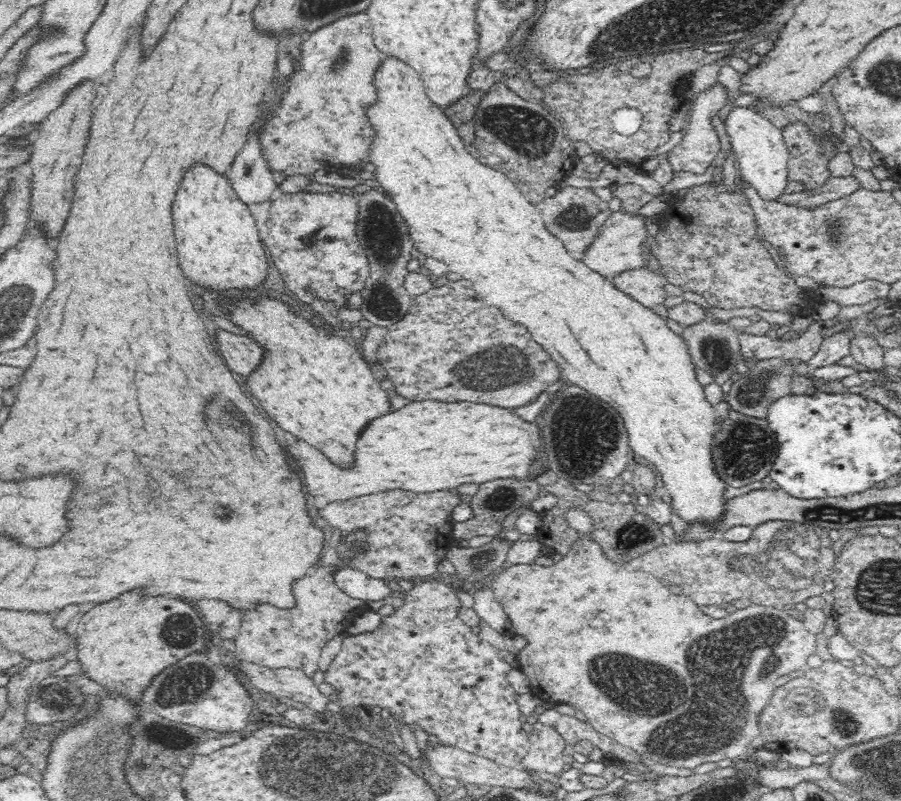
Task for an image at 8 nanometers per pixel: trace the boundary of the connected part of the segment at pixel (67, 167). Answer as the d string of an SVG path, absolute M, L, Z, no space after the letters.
M82 80L74 86L49 116L39 123L33 135L33 145L29 156L29 165L34 178L31 181L30 219L41 224L45 234L56 238L62 230L74 196L74 182L78 164L88 144L92 102L96 98L96 86L93 80Z

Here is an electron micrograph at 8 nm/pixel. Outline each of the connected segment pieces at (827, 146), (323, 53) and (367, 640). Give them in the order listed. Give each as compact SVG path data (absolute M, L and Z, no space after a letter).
M802 122L788 124L781 131L789 151L789 180L804 182L808 191L830 180L826 164L838 150L830 142L822 142L820 146L814 144L814 136Z
M364 12L338 18L332 24L308 34L308 38L302 43L301 55L293 64L295 69L284 82L285 91L279 104L280 108L266 122L263 127L264 134L260 136L263 155L274 173L284 172L286 177L308 176L319 169L332 173L336 172L336 168L356 165L369 156L374 130L364 110L368 104L376 102L376 88L372 84L372 78L382 58L384 56L376 50L372 42L370 20Z
M442 580L426 581L417 585L406 592L403 596L404 604L400 608L396 608L390 616L381 618L381 624L374 632L366 632L366 634L346 635L342 643L342 650L328 667L325 672L325 682L332 684L335 688L334 698L344 707L344 714L348 716L349 712L356 715L356 708L370 708L372 706L380 706L380 708L388 708L391 712L391 722L397 724L400 720L406 726L421 726L426 733L434 734L437 742L447 744L448 746L456 746L463 748L466 752L471 752L478 756L489 758L498 764L507 767L521 767L521 760L528 754L530 749L529 734L522 730L523 715L516 703L516 693L506 679L506 674L510 672L511 665L506 662L500 650L487 642L478 642L478 635L472 633L472 628L466 626L460 618L458 618L458 609L463 606L461 601L455 596L453 588Z

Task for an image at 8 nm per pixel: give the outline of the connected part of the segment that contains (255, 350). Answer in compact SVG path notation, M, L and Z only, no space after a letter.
M216 330L216 342L228 368L242 376L248 376L248 372L252 372L262 360L262 346L250 338Z

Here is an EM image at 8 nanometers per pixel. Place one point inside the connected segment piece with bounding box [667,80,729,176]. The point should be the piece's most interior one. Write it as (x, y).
(699, 146)

